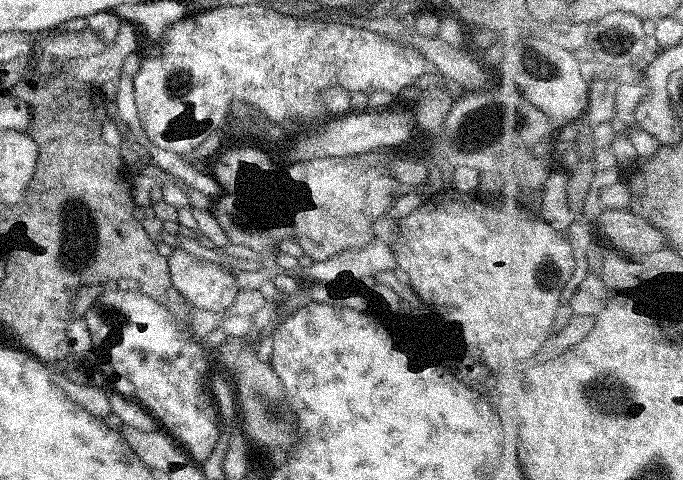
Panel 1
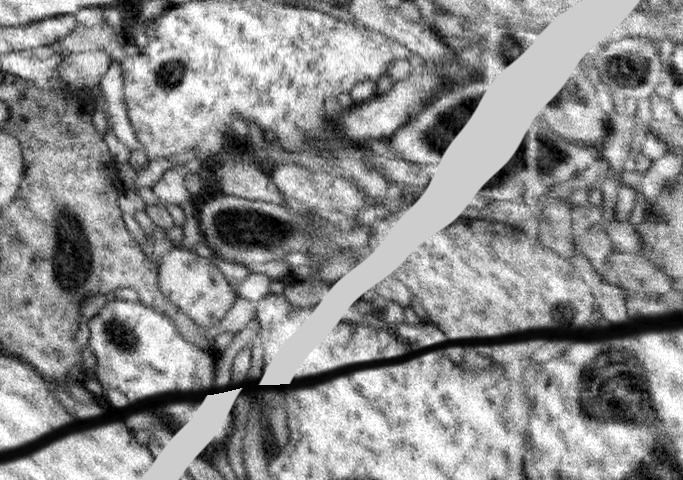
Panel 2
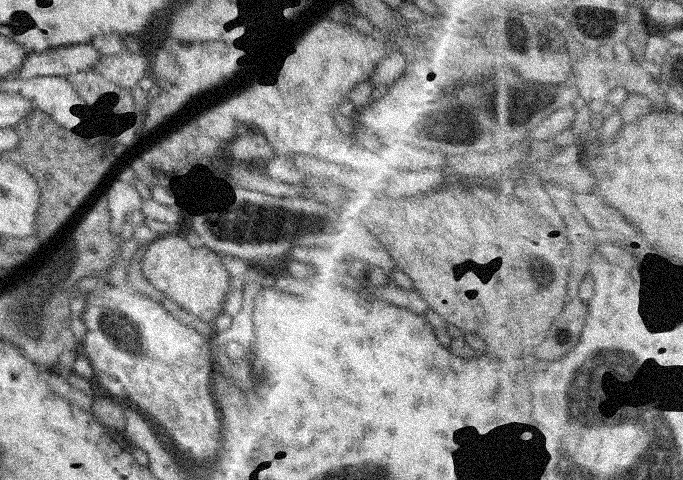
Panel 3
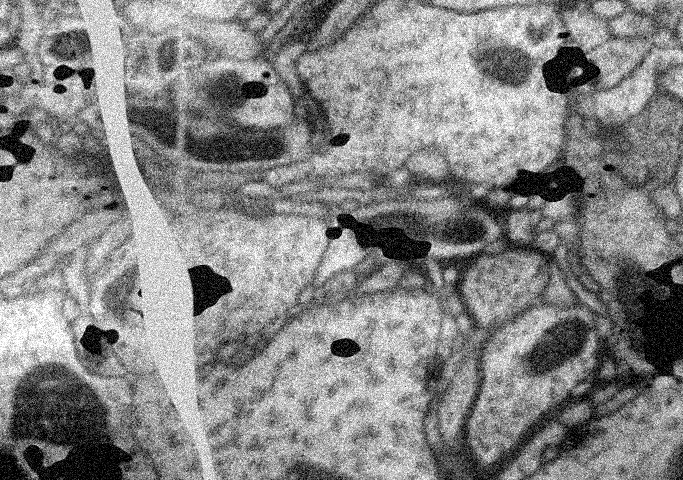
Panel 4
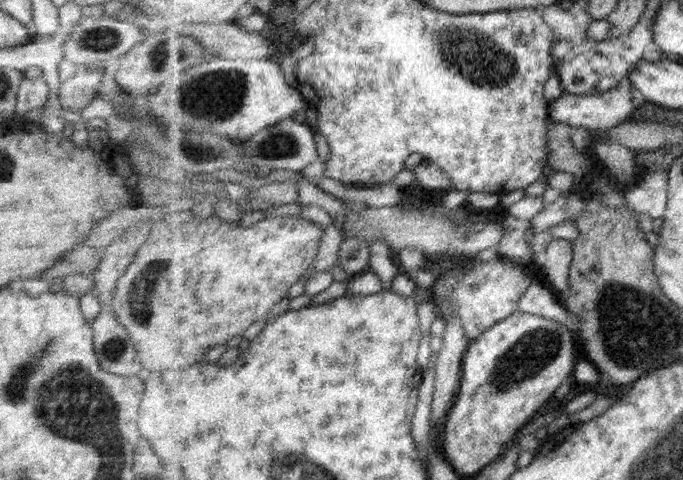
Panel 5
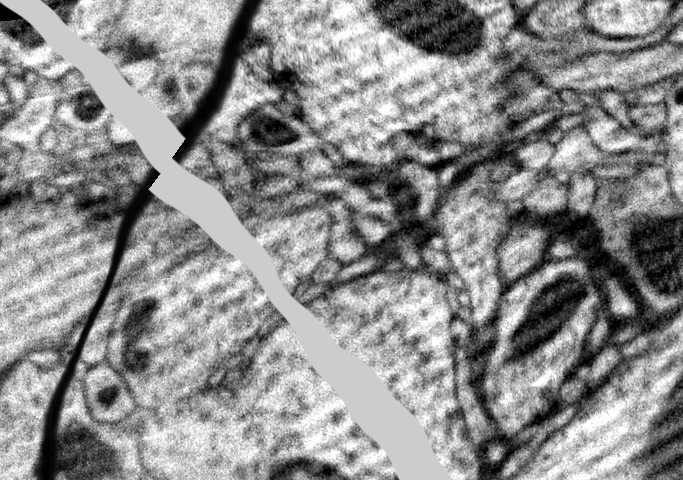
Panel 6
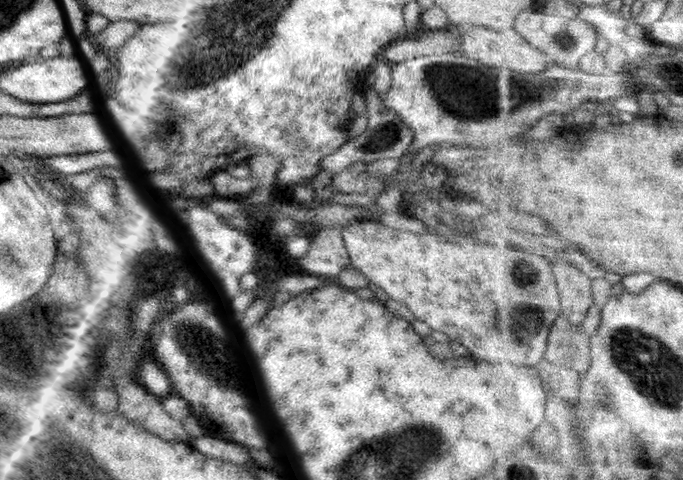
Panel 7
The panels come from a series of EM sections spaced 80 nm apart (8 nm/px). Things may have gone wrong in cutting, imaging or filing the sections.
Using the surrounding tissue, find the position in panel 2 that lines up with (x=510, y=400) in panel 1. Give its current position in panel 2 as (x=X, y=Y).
(x=516, y=394)

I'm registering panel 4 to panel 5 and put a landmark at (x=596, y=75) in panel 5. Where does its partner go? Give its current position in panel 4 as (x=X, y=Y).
(x=611, y=72)

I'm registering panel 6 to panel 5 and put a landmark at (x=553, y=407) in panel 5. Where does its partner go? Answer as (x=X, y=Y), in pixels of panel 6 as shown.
(x=592, y=347)

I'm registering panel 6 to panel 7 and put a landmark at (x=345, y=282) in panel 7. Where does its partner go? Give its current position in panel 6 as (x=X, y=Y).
(x=338, y=272)

